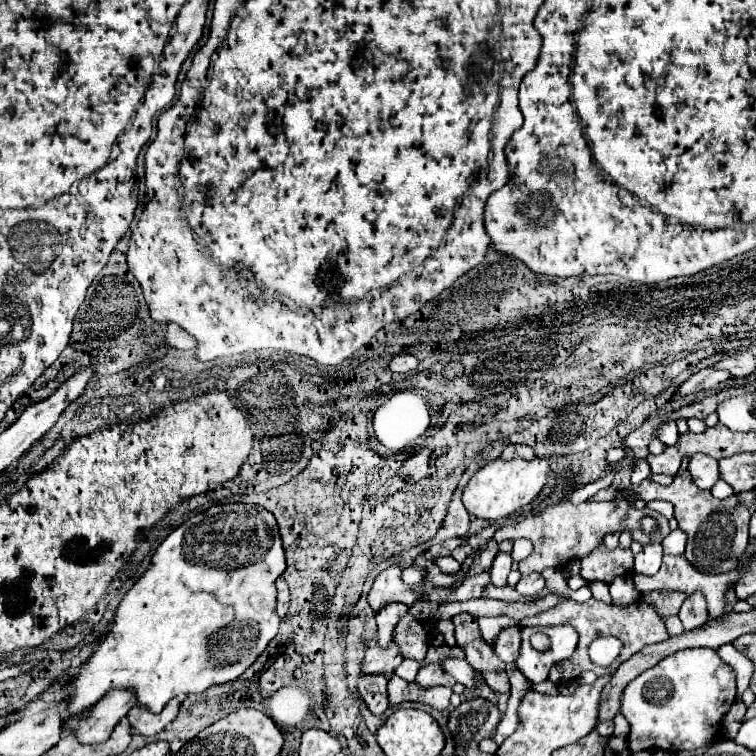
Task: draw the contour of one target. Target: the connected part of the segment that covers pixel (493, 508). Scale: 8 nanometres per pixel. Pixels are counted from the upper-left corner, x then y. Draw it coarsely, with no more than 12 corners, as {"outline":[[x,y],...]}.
{"outline":[[497,458],[471,476],[463,506],[505,518],[529,504],[553,462]]}

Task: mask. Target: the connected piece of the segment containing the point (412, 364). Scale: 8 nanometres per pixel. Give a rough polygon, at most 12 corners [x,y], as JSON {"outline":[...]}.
{"outline":[[399,354],[389,362],[393,372],[407,374],[417,368],[417,358]]}

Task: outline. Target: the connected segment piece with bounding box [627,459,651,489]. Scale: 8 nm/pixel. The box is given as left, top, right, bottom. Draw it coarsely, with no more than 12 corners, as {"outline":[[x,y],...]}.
{"outline":[[639,459],[634,464],[631,484],[627,489],[640,484],[651,474],[645,460]]}

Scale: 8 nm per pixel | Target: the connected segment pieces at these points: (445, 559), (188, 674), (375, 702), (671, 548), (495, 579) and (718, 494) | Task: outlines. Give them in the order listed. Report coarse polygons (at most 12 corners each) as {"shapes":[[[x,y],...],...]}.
{"shapes":[[[437,556],[433,562],[447,574],[457,574],[461,564],[453,556]],[[215,504],[157,548],[65,692],[161,712],[275,638],[275,516]],[[365,674],[359,692],[373,714],[389,708],[387,674]],[[671,530],[663,540],[665,554],[683,554],[685,532]],[[499,552],[491,566],[491,582],[507,586],[511,556]],[[719,479],[711,489],[716,498],[723,500],[732,496],[734,490]]]}

